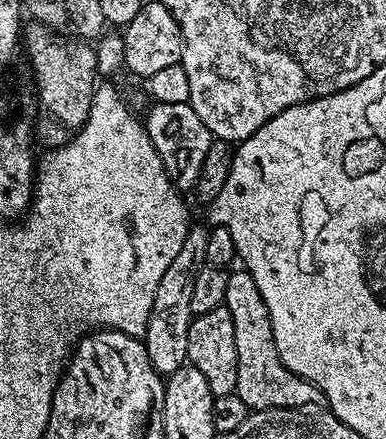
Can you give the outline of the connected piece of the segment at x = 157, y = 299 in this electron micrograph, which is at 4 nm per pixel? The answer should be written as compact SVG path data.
M191 223L176 258L172 258L156 294L152 298L152 314L148 318L144 343L146 353L152 366L159 374L169 374L187 363L189 326L195 316L192 314L192 286L196 283L196 274L207 267L206 251L208 250L207 225Z

